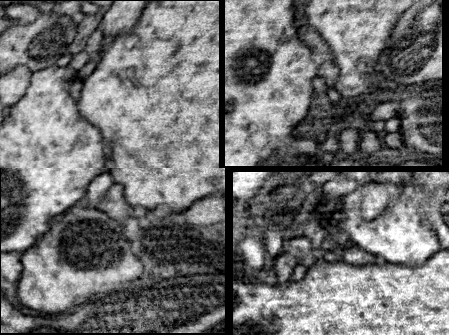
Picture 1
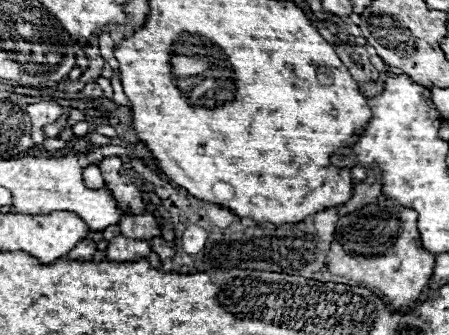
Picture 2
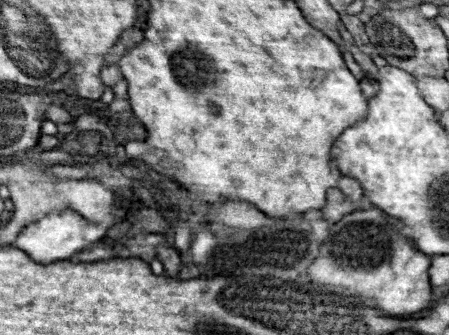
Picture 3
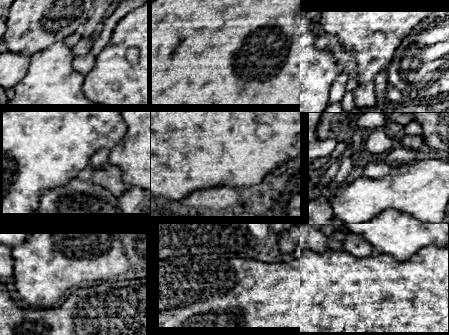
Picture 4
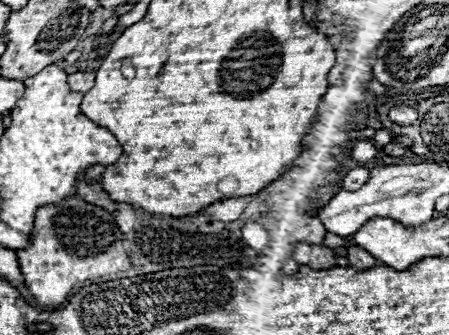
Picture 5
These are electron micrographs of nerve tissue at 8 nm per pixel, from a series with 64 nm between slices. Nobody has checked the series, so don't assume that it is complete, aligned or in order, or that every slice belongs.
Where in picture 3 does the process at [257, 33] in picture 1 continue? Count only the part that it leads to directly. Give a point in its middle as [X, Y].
[264, 137]

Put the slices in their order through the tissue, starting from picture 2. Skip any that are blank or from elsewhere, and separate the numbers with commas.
2, 5, 4, 3, 1

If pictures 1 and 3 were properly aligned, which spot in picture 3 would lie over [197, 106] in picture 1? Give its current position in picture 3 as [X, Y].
[245, 106]

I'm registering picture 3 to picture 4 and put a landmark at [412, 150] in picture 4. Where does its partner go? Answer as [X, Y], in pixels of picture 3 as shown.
[49, 150]

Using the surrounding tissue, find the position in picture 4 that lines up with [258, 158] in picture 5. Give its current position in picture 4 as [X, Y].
[260, 148]

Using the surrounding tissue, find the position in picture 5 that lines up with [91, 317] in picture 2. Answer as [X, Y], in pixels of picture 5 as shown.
[355, 323]

